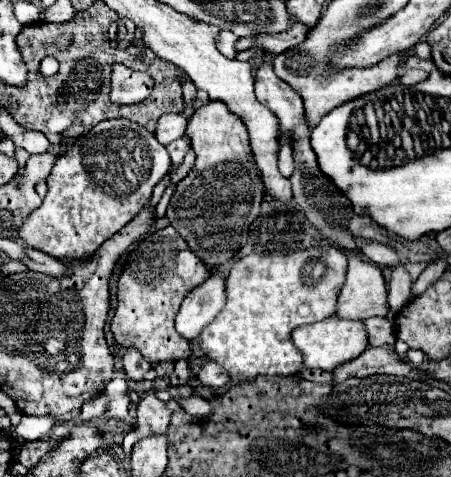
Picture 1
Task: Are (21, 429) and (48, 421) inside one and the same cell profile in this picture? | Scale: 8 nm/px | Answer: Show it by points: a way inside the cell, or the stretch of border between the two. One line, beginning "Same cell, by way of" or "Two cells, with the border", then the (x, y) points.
Same cell, by way of (34, 427)

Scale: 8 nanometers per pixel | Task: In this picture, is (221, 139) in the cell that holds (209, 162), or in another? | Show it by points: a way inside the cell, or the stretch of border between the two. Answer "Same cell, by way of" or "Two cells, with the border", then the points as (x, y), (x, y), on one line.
Same cell, by way of (215, 148)

